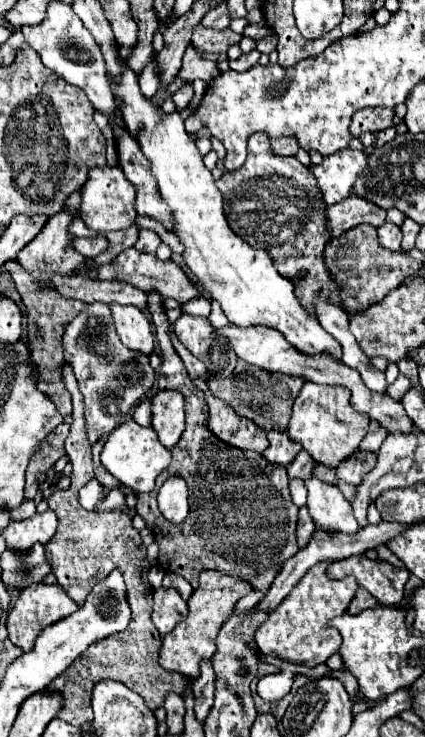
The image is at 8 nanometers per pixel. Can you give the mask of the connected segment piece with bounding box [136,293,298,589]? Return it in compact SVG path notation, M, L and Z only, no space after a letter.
M148 293L150 315L156 325L156 337L162 351L158 387L178 389L186 397L186 429L180 441L170 449L172 463L158 477L156 487L160 487L168 477L180 475L190 487L190 513L186 521L178 525L162 521L162 513L156 503L158 491L138 495L136 511L146 519L146 527L154 533L160 545L160 567L182 575L194 589L198 587L198 575L204 569L218 569L220 573L248 579L254 589L268 589L282 563L298 551L298 507L292 503L288 491L286 467L272 467L262 453L228 447L224 441L218 441L212 431L208 431L208 407L204 393L192 385L182 359L170 343L170 325L162 301L164 299L158 293Z

